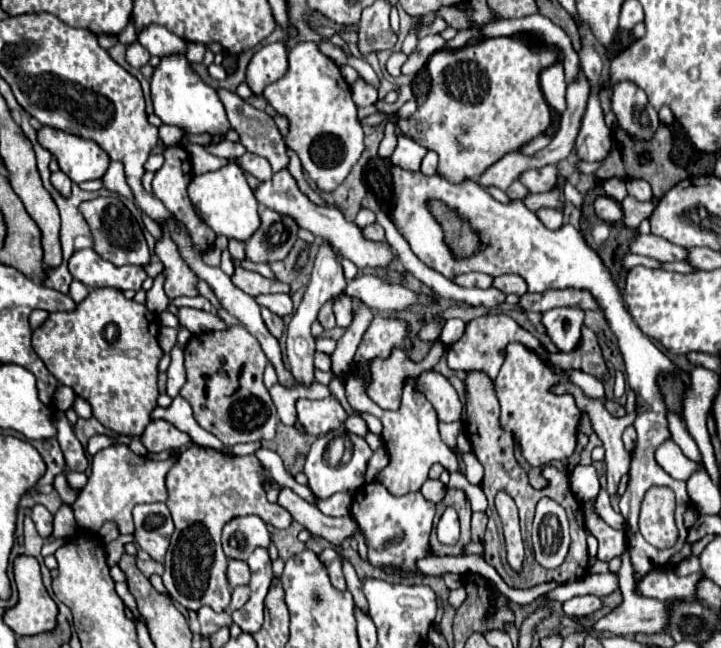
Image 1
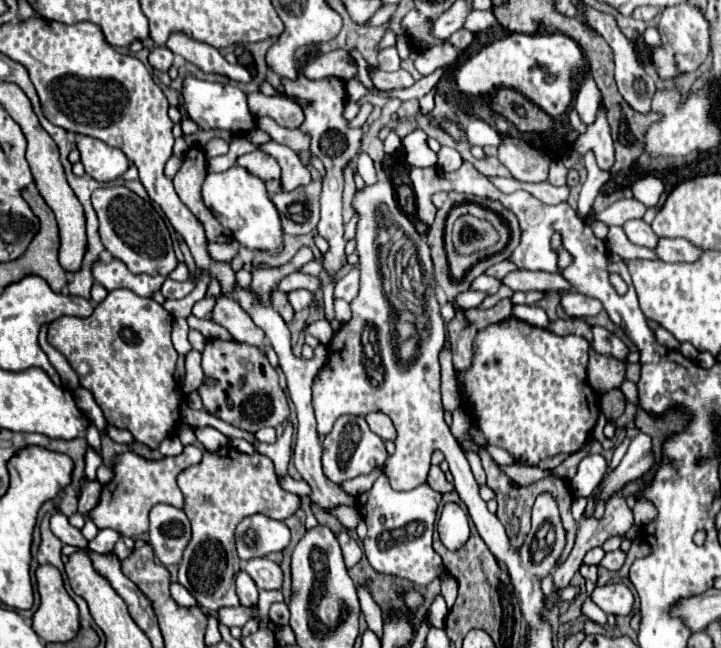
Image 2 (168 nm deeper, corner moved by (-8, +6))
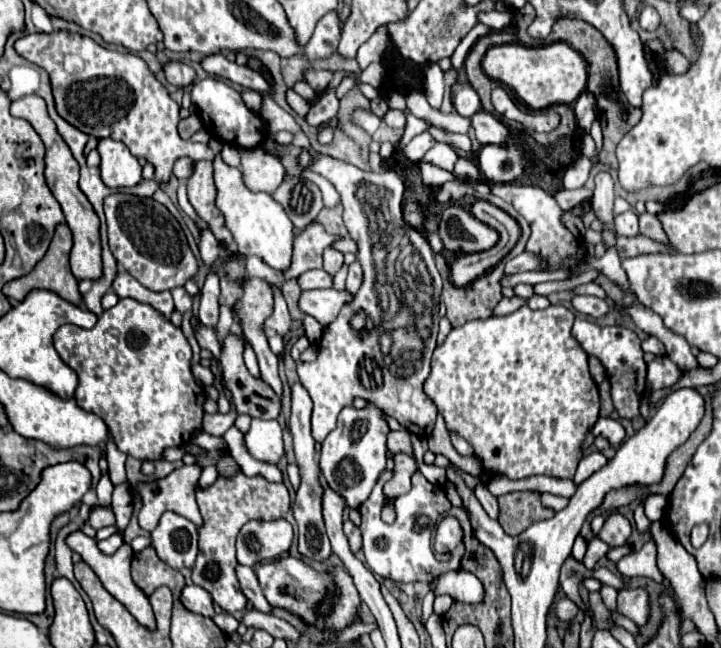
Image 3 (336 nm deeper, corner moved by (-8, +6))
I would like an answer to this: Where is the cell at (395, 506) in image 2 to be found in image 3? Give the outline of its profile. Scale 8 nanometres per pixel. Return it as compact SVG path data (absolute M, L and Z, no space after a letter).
M384 471L370 497L358 507L362 515L362 539L364 539L364 555L366 555L366 565L378 573L384 579L392 579L396 583L416 583L416 581L426 581L432 583L442 575L442 563L434 557L430 549L430 535L438 525L438 517L448 511L450 501L446 497L446 491L442 485L432 485L422 473L416 473L412 477L412 489L406 495L394 497L392 507L396 511L396 521L394 523L384 523L380 519L382 509L388 505L388 497L384 495L382 487L390 479L390 471Z

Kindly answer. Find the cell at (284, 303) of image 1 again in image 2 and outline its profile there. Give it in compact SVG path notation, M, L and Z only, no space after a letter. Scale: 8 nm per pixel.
M302 289L302 291L292 291L292 293L288 293L288 299L290 299L294 311L302 311L304 307L310 307L310 305L312 305L314 293L312 293L312 291L306 291L306 289Z

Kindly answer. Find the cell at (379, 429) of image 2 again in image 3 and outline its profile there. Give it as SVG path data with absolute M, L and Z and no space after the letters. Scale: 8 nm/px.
M390 431L388 437L386 437L386 443L388 443L388 449L392 453L408 453L408 455L414 455L412 453L412 443L410 443L408 431Z

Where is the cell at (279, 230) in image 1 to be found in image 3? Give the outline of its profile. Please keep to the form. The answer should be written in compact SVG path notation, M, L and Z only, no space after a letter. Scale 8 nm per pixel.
M300 175L286 177L286 179L288 181L282 181L282 185L272 193L272 197L284 207L294 227L306 229L324 207L322 193L312 181Z

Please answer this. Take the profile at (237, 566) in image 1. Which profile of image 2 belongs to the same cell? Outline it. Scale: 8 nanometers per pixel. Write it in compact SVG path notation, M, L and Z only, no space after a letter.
M250 559L244 563L244 571L254 579L254 583L258 585L258 589L282 589L284 583L284 575L280 565L276 565L270 559Z

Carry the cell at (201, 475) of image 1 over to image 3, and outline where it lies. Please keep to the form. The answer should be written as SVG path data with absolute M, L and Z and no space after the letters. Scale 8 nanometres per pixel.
M238 471L234 477L220 475L210 487L196 485L196 503L202 513L202 527L198 527L198 557L192 567L192 583L204 587L210 595L214 605L218 605L226 613L246 609L246 597L240 591L236 579L236 535L240 527L252 519L266 519L274 521L288 513L290 497L284 483L270 483L262 475L248 477Z

